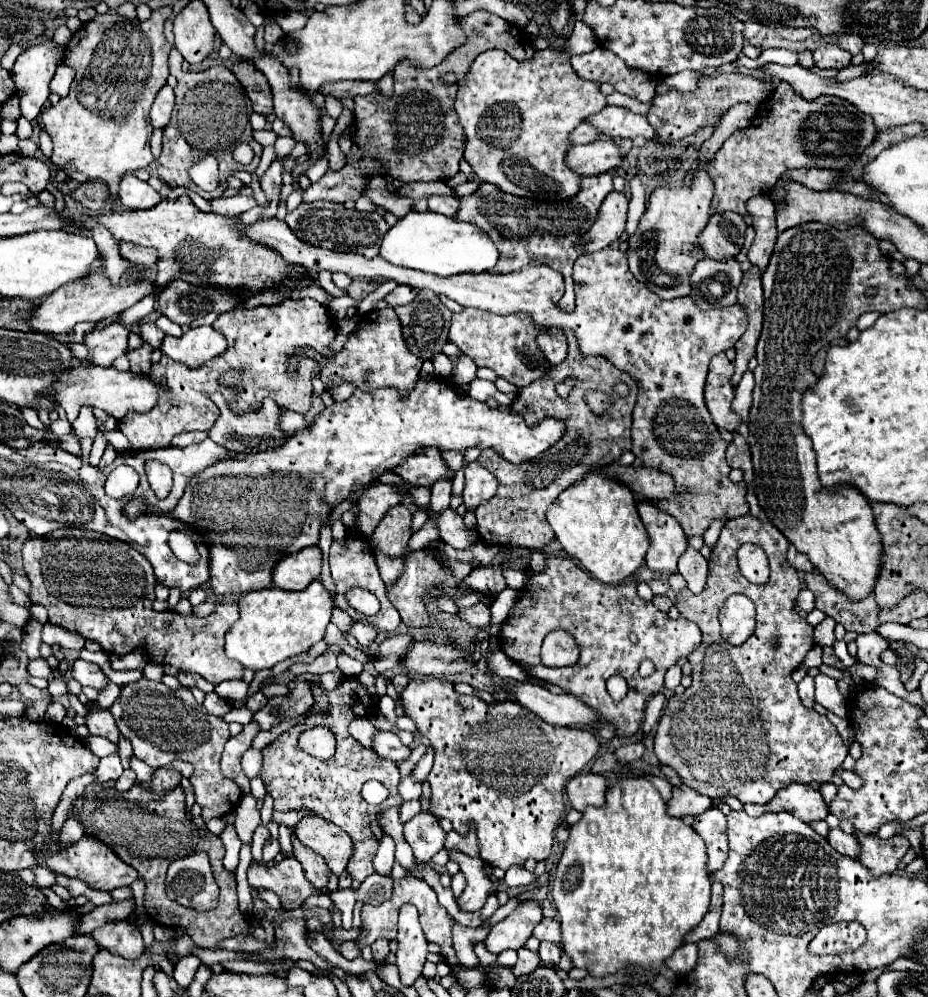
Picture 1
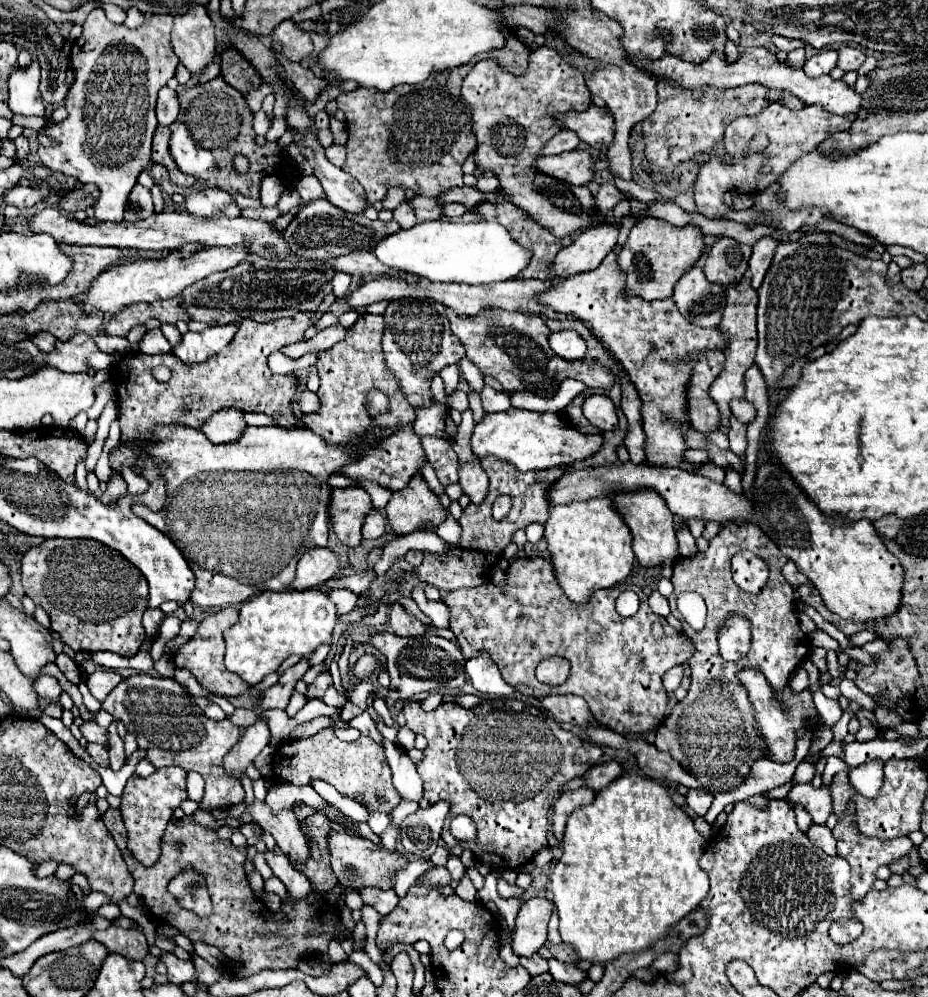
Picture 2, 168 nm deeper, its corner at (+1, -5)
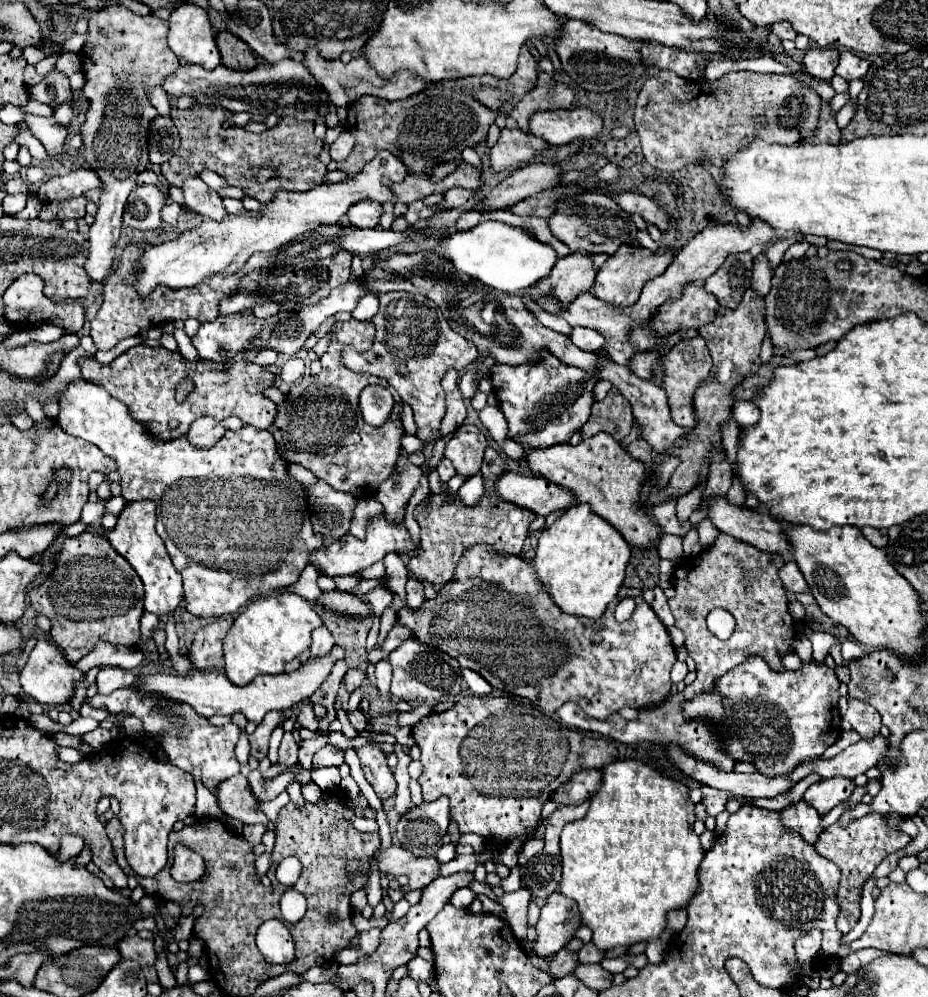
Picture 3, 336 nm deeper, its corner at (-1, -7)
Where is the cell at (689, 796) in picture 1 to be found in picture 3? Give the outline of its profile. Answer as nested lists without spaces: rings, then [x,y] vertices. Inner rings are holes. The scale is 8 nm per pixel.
[[[710,786],[702,788],[702,804],[706,806],[708,816],[718,816],[726,808],[726,802],[728,802],[728,796],[722,790],[716,790]]]

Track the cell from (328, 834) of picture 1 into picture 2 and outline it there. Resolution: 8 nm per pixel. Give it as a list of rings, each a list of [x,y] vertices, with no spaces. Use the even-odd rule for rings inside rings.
[[[332,832],[328,836],[328,846],[330,846],[332,870],[344,888],[364,890],[368,886],[374,886],[380,890],[390,890],[396,878],[396,872],[406,868],[408,864],[408,858],[402,852],[390,852],[380,844],[374,844],[366,838],[360,838],[348,832]]]

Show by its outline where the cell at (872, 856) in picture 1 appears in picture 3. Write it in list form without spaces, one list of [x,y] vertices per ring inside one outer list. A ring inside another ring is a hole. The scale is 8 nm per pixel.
[[[870,814],[864,818],[852,820],[848,826],[842,826],[840,822],[836,822],[822,832],[822,836],[818,838],[816,850],[824,858],[836,862],[842,870],[842,880],[840,880],[840,888],[838,888],[840,916],[836,922],[836,926],[842,934],[848,934],[860,918],[860,892],[862,892],[862,884],[866,882],[866,878],[878,868],[878,864],[890,852],[906,848],[910,844],[910,840],[912,838],[904,832],[890,832],[890,828],[886,828],[886,824],[882,824],[882,814]]]

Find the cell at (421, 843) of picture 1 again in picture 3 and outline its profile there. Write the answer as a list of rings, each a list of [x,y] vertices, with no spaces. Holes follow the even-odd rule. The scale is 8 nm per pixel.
[[[442,796],[434,802],[422,802],[404,814],[398,822],[398,840],[414,856],[434,856],[450,824],[450,800]]]

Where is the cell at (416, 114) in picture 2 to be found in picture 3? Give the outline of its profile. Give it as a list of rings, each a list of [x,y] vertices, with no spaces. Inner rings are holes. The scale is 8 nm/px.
[[[522,46],[518,68],[514,76],[506,80],[496,78],[492,74],[470,76],[460,80],[442,80],[420,94],[414,94],[404,100],[394,100],[394,102],[376,96],[362,96],[360,100],[348,106],[346,130],[354,134],[356,146],[350,152],[350,156],[338,164],[338,170],[342,170],[346,176],[356,176],[378,152],[390,150],[402,162],[414,162],[414,170],[404,178],[404,182],[390,184],[390,190],[396,194],[396,200],[402,204],[424,200],[430,194],[448,192],[450,188],[476,190],[480,186],[480,174],[462,158],[462,150],[484,144],[488,136],[488,128],[494,124],[496,116],[500,114],[508,116],[508,112],[534,88],[534,84],[536,84],[536,60],[530,54],[530,48]],[[478,88],[506,90],[510,92],[512,100],[506,100],[500,108],[492,110],[474,98],[472,90]],[[446,162],[458,162],[456,170],[440,180],[432,180],[428,174],[436,166]]]

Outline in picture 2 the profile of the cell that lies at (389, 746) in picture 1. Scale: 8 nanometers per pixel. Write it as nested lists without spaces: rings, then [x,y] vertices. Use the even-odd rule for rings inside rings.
[[[362,712],[360,716],[354,716],[354,718],[350,720],[350,726],[356,728],[356,730],[360,730],[364,736],[370,736],[372,740],[376,740],[376,742],[382,744],[382,734],[376,730],[376,724],[374,724],[374,720],[370,718],[368,712]]]

